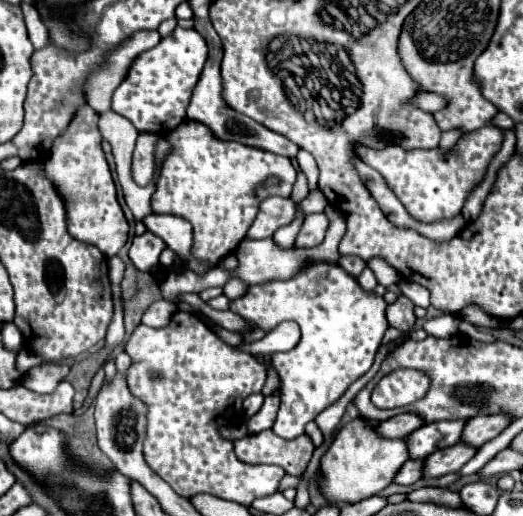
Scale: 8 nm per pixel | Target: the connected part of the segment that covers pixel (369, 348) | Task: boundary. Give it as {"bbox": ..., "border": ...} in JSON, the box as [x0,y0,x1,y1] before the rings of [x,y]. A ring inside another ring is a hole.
{"bbox":[231,261,389,439],"border":[[[319,261],[311,263],[305,271],[297,273],[297,277],[289,281],[271,281],[263,285],[253,285],[249,287],[245,297],[231,301],[231,311],[235,311],[237,315],[253,323],[253,329],[249,333],[243,333],[247,343],[261,339],[271,327],[277,327],[281,321],[297,321],[301,327],[299,343],[287,353],[275,353],[271,359],[273,367],[277,369],[281,377],[281,409],[273,425],[273,431],[279,437],[295,439],[303,435],[305,425],[309,421],[315,421],[315,417],[323,409],[333,405],[353,381],[357,381],[361,375],[365,375],[371,369],[373,357],[389,327],[387,317],[385,317],[385,307],[387,303],[383,301],[383,297],[363,291],[357,279],[351,277],[345,269],[341,269],[339,265],[329,265],[329,263],[319,263]]]}

